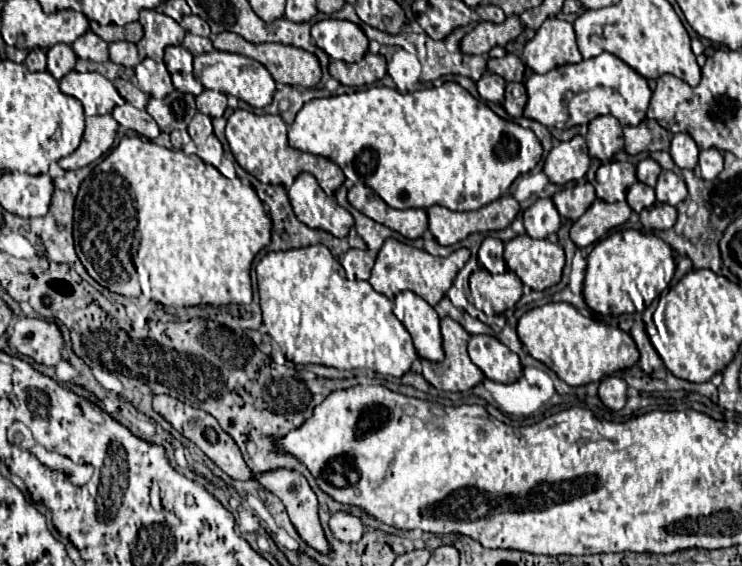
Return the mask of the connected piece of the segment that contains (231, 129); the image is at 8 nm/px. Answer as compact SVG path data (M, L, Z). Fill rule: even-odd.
M236 110L230 118L228 118L228 124L226 124L226 138L228 138L228 144L230 144L230 150L236 158L236 162L246 170L250 172L252 176L256 176L260 182L264 184L282 184L284 188L290 188L294 178L302 172L310 172L320 188L332 198L334 192L342 186L342 182L346 180L342 170L328 158L324 156L314 156L314 154L306 154L306 152L300 152L296 148L292 148L288 144L288 138L286 138L286 124L280 116L272 116L272 114L264 114L264 116L258 116L254 112L248 112L248 110Z

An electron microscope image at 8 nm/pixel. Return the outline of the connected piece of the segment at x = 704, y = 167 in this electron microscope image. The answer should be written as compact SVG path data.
M716 148L700 152L700 174L704 180L714 180L724 168L722 152Z

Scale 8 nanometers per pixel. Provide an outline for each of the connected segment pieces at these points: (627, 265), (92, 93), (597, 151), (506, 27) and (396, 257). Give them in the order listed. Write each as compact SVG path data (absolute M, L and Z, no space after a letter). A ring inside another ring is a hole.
M617 230L600 240L588 254L582 294L588 308L602 316L642 312L670 284L674 270L673 250L664 240L639 230ZM632 298L637 298L637 308Z
M68 72L60 80L60 90L82 102L86 116L110 114L116 106L124 104L114 84L98 72Z
M598 116L588 126L588 152L600 162L610 162L624 148L622 126L614 116Z
M508 16L502 24L480 22L472 32L462 38L464 54L486 54L494 46L506 46L524 30L520 16Z
M388 238L378 252L378 258L376 258L376 264L372 268L372 276L368 282L372 284L372 288L376 292L384 294L390 300L398 292L410 290L410 292L418 294L420 298L424 298L430 306L436 306L446 296L446 292L452 286L458 270L466 264L468 258L470 258L470 252L466 248L460 248L456 252L452 252L450 256L442 258L442 256L432 256L424 250L418 250L414 246L408 246L404 242L398 242L394 238Z

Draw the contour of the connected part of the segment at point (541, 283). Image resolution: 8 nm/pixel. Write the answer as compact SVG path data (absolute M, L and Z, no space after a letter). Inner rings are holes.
M528 234L504 244L508 268L532 290L546 290L560 282L564 250L550 240L534 240Z

